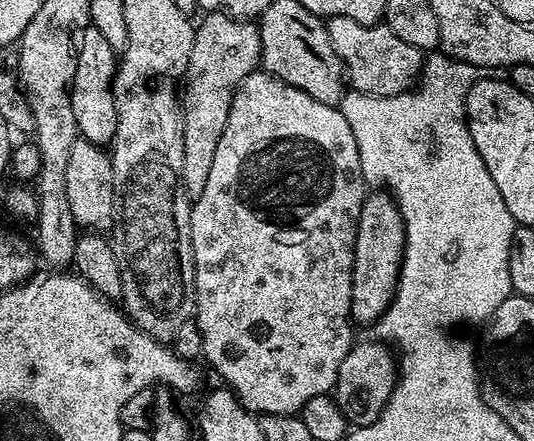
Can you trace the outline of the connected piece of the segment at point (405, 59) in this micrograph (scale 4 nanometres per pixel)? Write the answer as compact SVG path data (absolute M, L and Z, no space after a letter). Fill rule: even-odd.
M331 16L326 20L326 29L332 50L336 50L342 60L349 87L355 92L367 92L373 96L408 92L422 75L424 53L416 46L408 46L408 42L396 38L396 34L392 34L385 23L364 25L352 22L352 18Z

